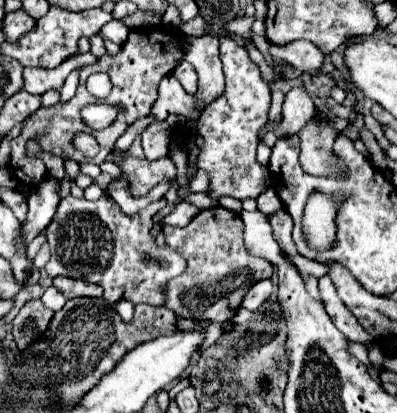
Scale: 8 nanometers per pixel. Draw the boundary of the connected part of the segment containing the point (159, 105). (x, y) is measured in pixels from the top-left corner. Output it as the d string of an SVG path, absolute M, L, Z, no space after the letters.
M170 74L162 80L160 90L158 90L158 100L152 108L152 116L154 120L162 122L168 118L168 114L182 114L186 118L194 118L198 120L198 102L194 102L196 96L190 96L180 84L178 80Z

